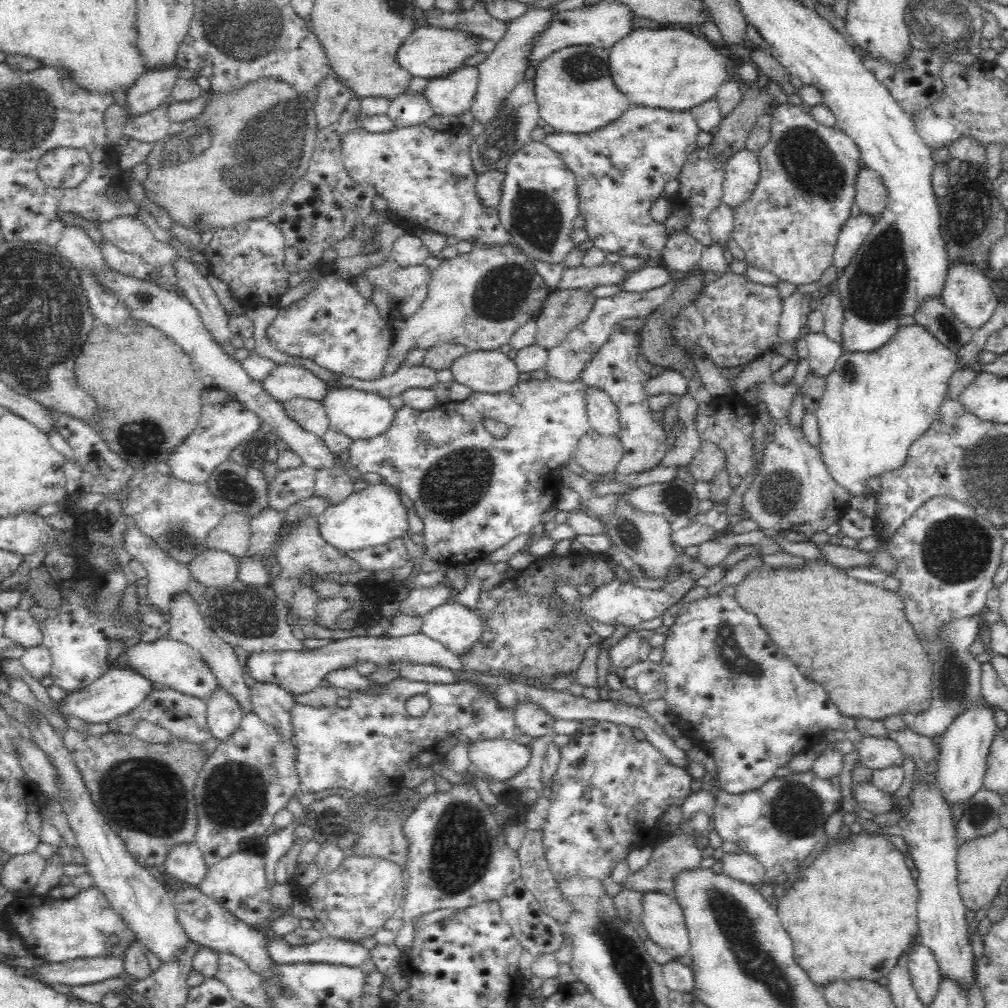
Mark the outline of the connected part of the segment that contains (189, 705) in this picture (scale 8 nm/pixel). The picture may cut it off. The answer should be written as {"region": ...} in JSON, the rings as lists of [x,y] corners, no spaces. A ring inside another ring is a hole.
{"region":[[[154,689],[151,695],[146,697],[145,702],[139,704],[133,711],[128,712],[128,715],[117,716],[107,724],[109,730],[114,733],[130,734],[132,726],[138,720],[147,720],[158,726],[166,727],[171,734],[180,740],[190,740],[196,744],[203,743],[211,737],[211,730],[207,723],[207,701],[174,689]]]}

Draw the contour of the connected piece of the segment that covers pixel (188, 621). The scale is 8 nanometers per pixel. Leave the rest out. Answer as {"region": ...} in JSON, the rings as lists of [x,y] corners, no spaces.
{"region":[[[182,588],[182,592],[174,592],[174,596],[170,598],[169,613],[172,617],[169,621],[170,636],[166,636],[166,638],[174,638],[197,650],[215,674],[217,684],[231,693],[245,713],[252,712],[252,703],[250,703],[250,695],[248,695],[250,691],[248,691],[248,685],[244,683],[242,666],[236,657],[234,648],[224,642],[204,623],[197,601],[187,593],[186,589]]]}

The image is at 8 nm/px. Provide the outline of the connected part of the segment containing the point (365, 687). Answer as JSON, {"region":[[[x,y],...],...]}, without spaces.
{"region":[[[352,666],[329,672],[323,679],[323,684],[335,688],[346,688],[349,691],[381,693],[388,682],[376,682],[373,678],[369,678],[368,675],[362,675]]]}

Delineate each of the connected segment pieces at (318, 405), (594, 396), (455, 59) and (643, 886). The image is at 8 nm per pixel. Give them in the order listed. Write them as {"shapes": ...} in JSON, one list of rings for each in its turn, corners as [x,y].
{"shapes":[[[[296,396],[283,402],[286,414],[298,424],[322,437],[329,430],[329,420],[321,401]]],[[[586,385],[584,401],[591,429],[604,436],[619,436],[618,409],[606,391]]],[[[424,26],[416,28],[405,46],[398,53],[398,61],[412,77],[421,77],[427,80],[446,77],[458,71],[468,56],[476,55],[478,42],[476,38],[468,36],[466,30],[444,29],[442,26]]],[[[684,832],[672,834],[664,843],[657,847],[654,846],[653,853],[646,866],[628,875],[628,878],[623,883],[624,888],[645,891],[646,893],[656,891],[672,896],[677,874],[680,871],[696,870],[700,867],[702,858],[701,850],[696,847],[693,835],[688,835]]]]}

